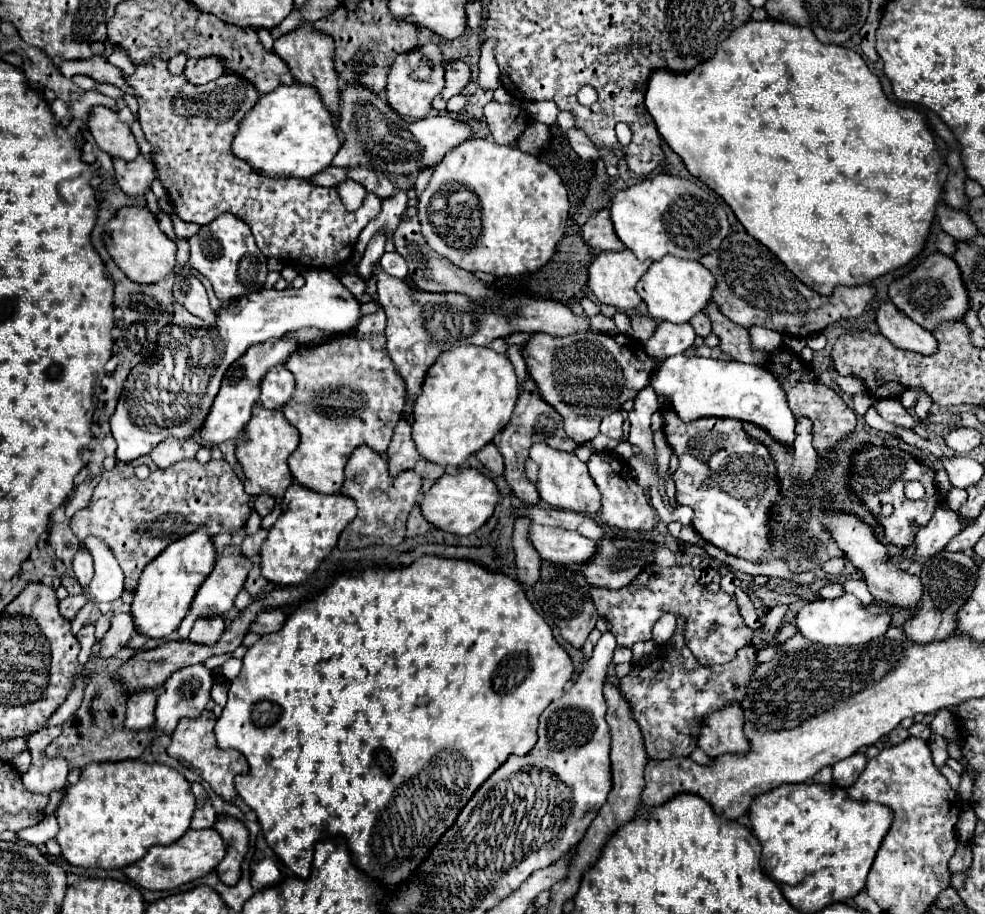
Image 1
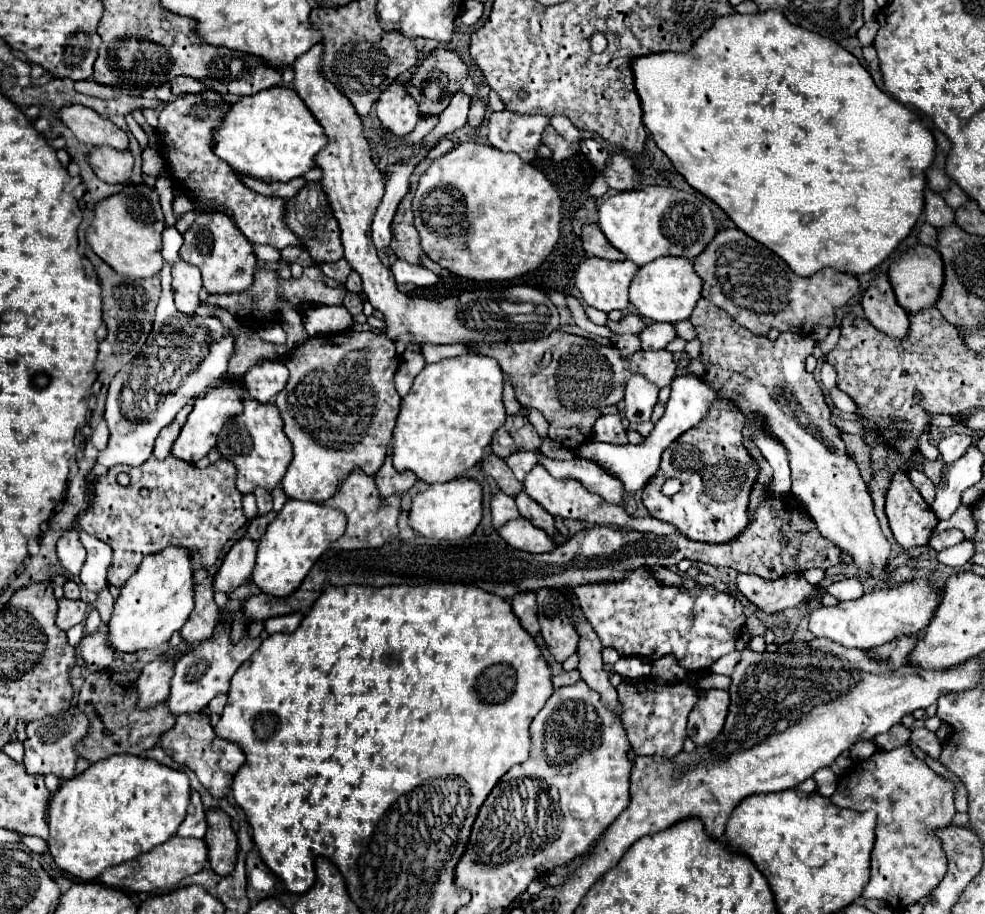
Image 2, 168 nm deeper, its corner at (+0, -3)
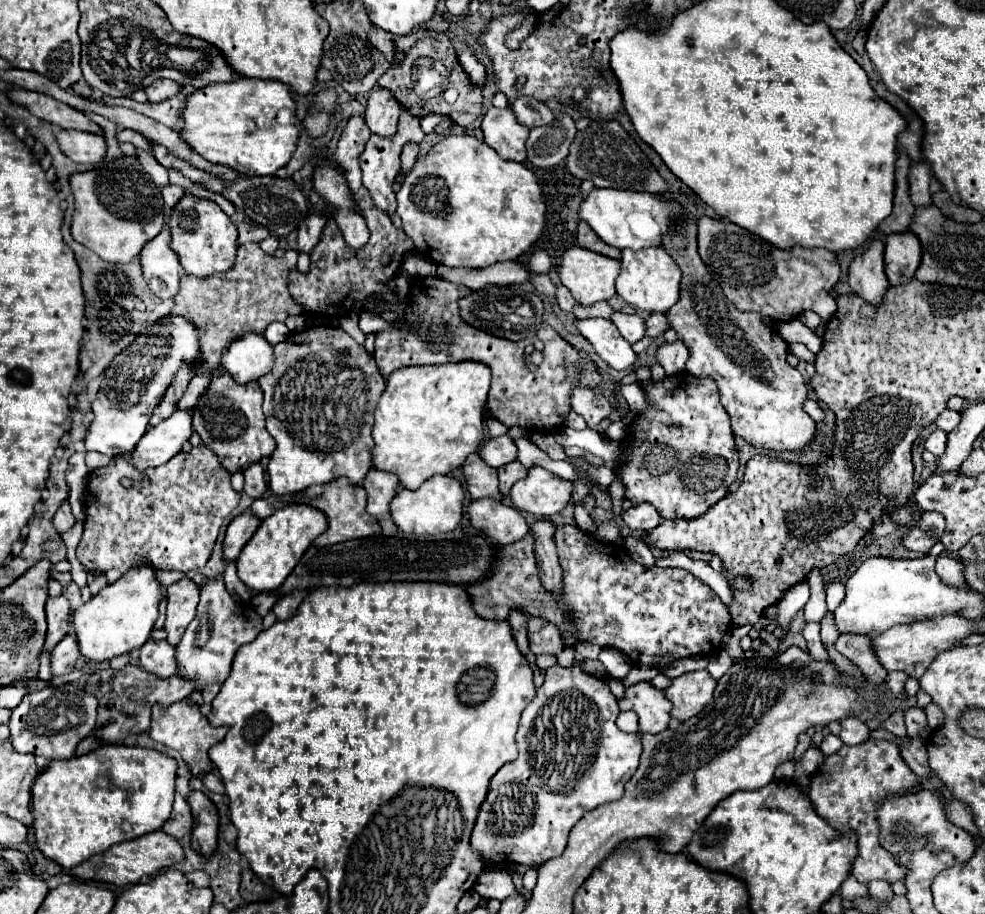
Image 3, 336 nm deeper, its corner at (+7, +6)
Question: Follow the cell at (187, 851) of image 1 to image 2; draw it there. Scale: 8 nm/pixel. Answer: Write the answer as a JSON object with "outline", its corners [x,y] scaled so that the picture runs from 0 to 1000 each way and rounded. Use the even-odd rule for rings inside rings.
{"outline":[[[174,916],[172,920],[155,927],[147,935],[141,935],[139,940],[121,944],[117,949],[111,949],[101,957],[101,964],[111,970],[131,973],[137,977],[153,977],[153,975],[168,975],[180,968],[186,960],[192,960],[196,955],[202,955],[210,946],[210,927],[204,918],[192,918],[192,916]]]}

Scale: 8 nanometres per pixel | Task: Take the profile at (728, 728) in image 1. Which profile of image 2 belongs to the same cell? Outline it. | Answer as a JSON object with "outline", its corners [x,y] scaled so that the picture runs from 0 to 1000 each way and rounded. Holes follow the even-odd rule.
{"outline":[[[736,754],[712,756],[710,767],[699,780],[697,804],[706,815],[716,815],[732,802],[740,774],[740,758]]]}

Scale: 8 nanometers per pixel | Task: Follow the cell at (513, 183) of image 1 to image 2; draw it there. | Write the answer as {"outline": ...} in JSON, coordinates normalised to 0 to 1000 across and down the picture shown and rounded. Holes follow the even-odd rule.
{"outline":[[[468,156],[442,174],[425,194],[419,216],[419,246],[436,283],[450,294],[480,307],[517,307],[543,296],[568,261],[570,218],[559,198],[527,170],[509,167],[498,159]]]}

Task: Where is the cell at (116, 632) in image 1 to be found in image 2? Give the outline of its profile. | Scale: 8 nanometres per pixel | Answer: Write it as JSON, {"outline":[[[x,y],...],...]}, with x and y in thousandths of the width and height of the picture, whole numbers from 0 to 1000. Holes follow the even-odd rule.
{"outline":[[[105,690],[88,693],[80,704],[80,717],[84,721],[84,730],[88,730],[90,734],[109,732],[117,721],[115,712],[111,712],[111,708],[107,708]]]}

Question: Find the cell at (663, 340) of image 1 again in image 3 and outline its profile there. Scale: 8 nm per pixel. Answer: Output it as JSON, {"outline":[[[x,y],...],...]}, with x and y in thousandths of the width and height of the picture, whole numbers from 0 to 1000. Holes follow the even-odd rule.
{"outline":[[[623,341],[623,344],[621,344],[621,352],[625,354],[625,359],[629,361],[629,365],[631,365],[640,376],[648,374],[648,372],[654,370],[654,365],[656,365],[656,352],[654,352],[654,348],[650,348],[648,344],[638,346],[638,344],[631,344],[631,341]]]}

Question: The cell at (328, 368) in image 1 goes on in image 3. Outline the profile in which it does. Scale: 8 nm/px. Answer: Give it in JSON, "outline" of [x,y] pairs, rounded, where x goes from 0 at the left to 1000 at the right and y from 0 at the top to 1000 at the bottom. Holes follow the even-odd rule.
{"outline":[[[321,357],[294,365],[288,374],[282,374],[278,379],[278,389],[280,398],[276,407],[262,416],[264,425],[268,427],[270,468],[280,481],[280,492],[272,508],[274,536],[278,540],[305,538],[317,530],[331,530],[343,521],[353,521],[357,530],[365,530],[372,516],[378,512],[380,449],[386,431],[392,427],[392,416],[388,414],[376,385],[355,370],[347,359]],[[335,411],[355,411],[355,420],[349,422],[339,418]]]}

